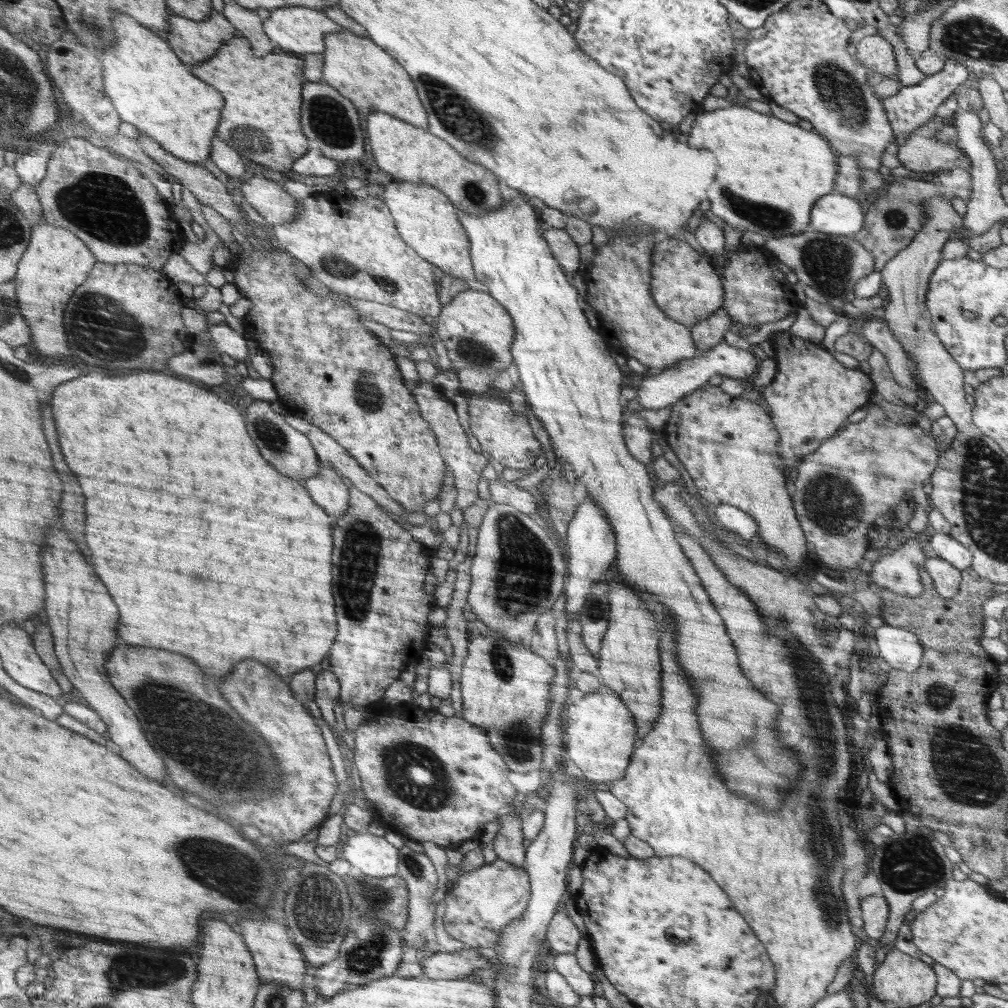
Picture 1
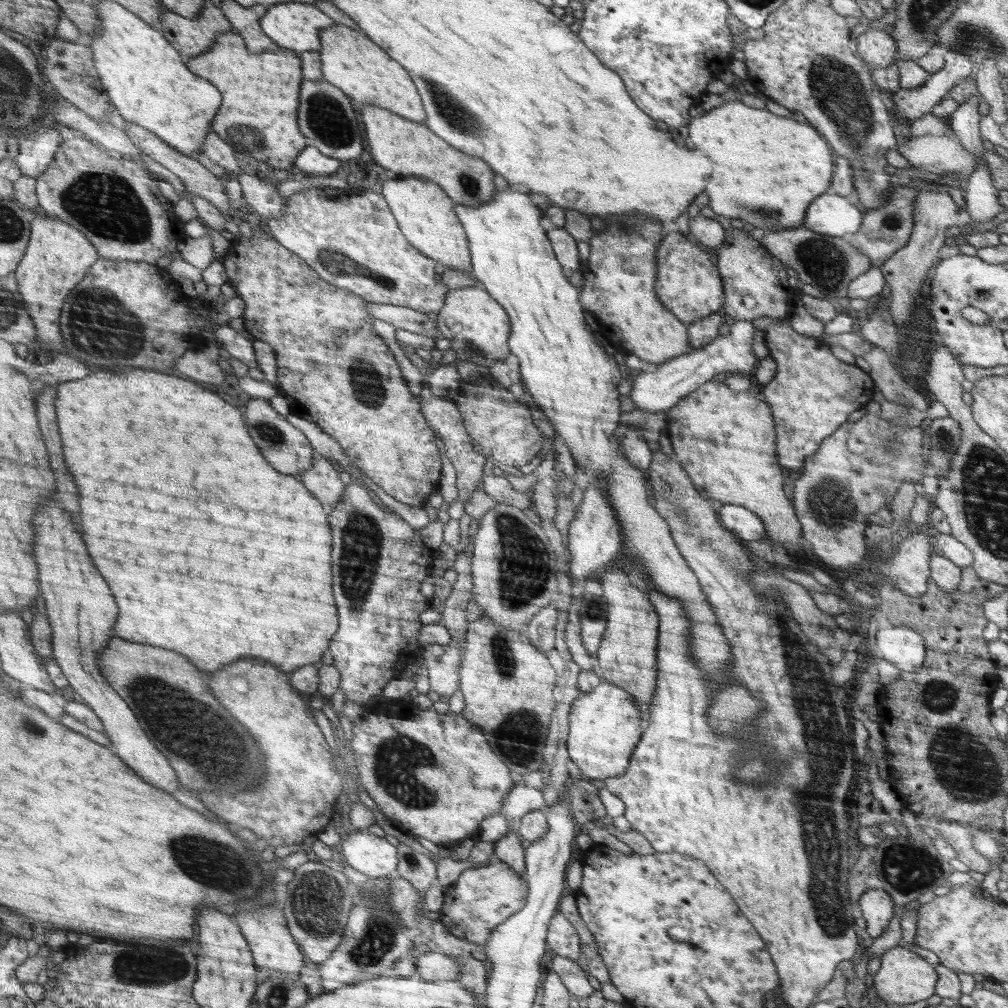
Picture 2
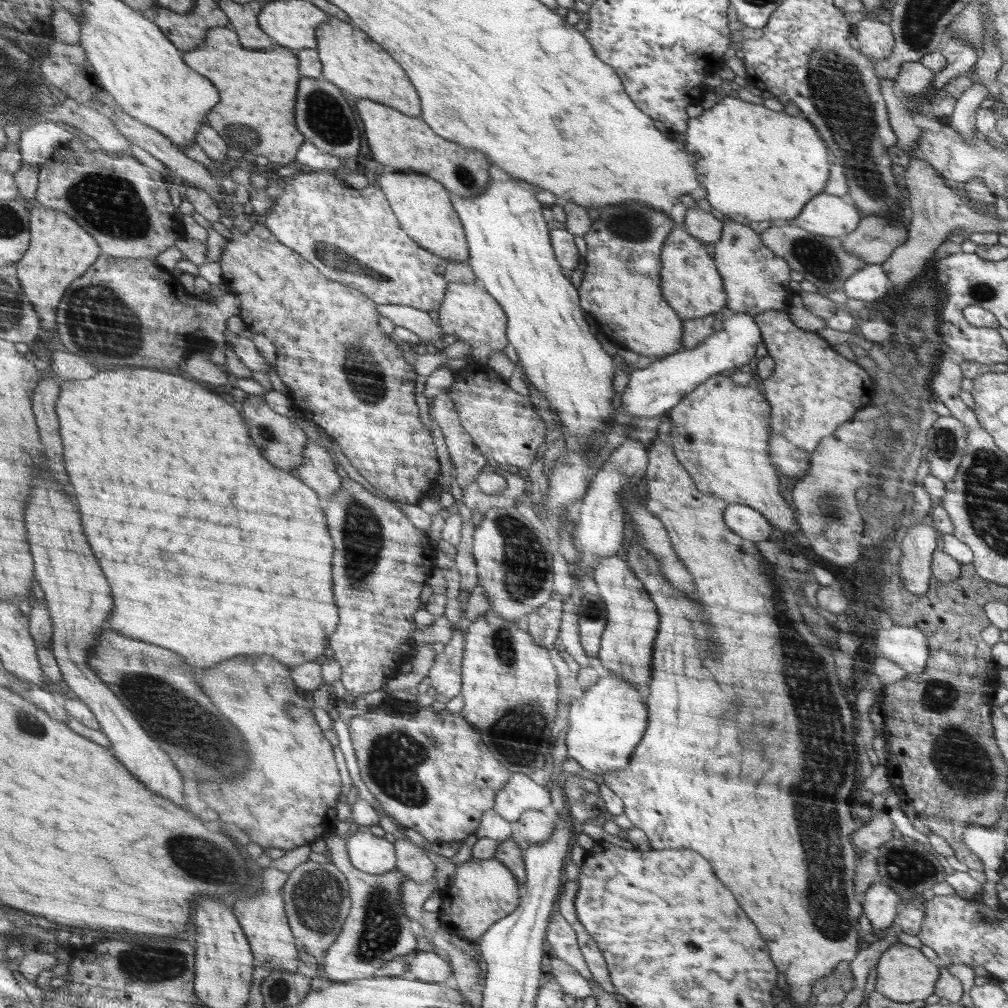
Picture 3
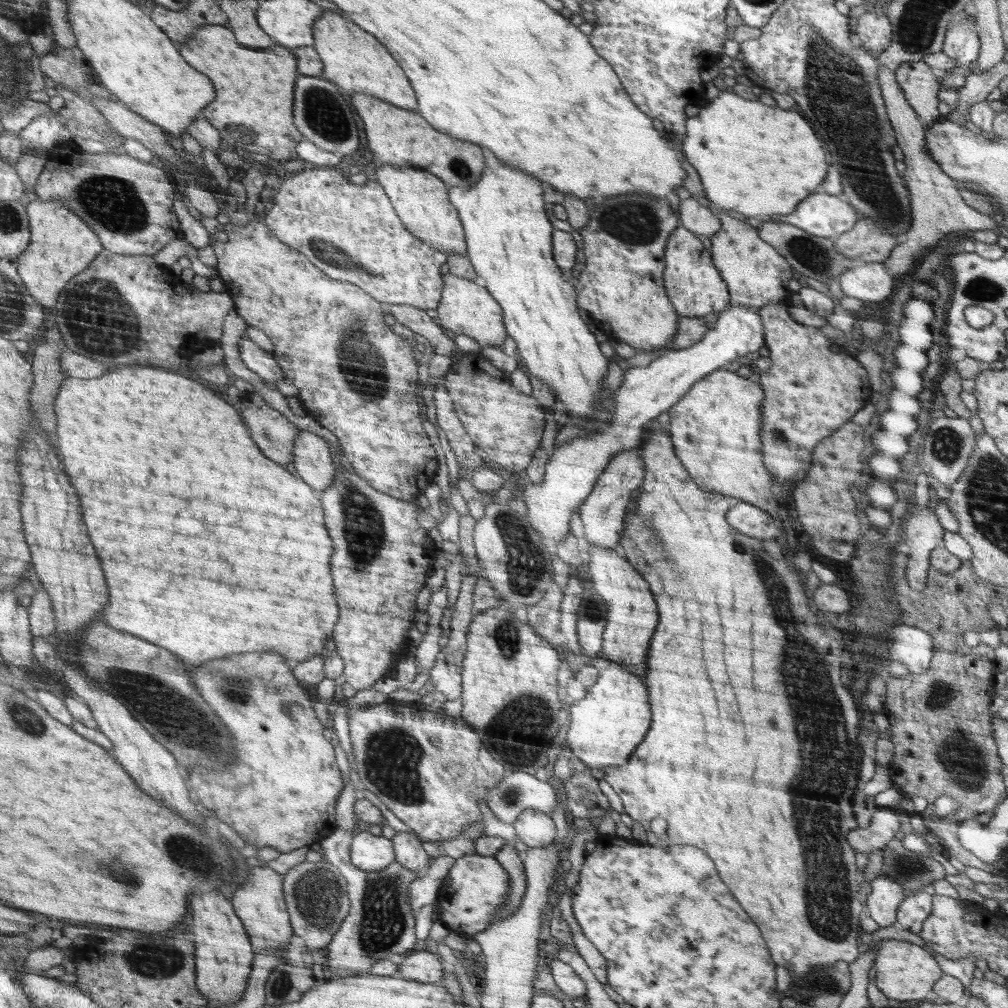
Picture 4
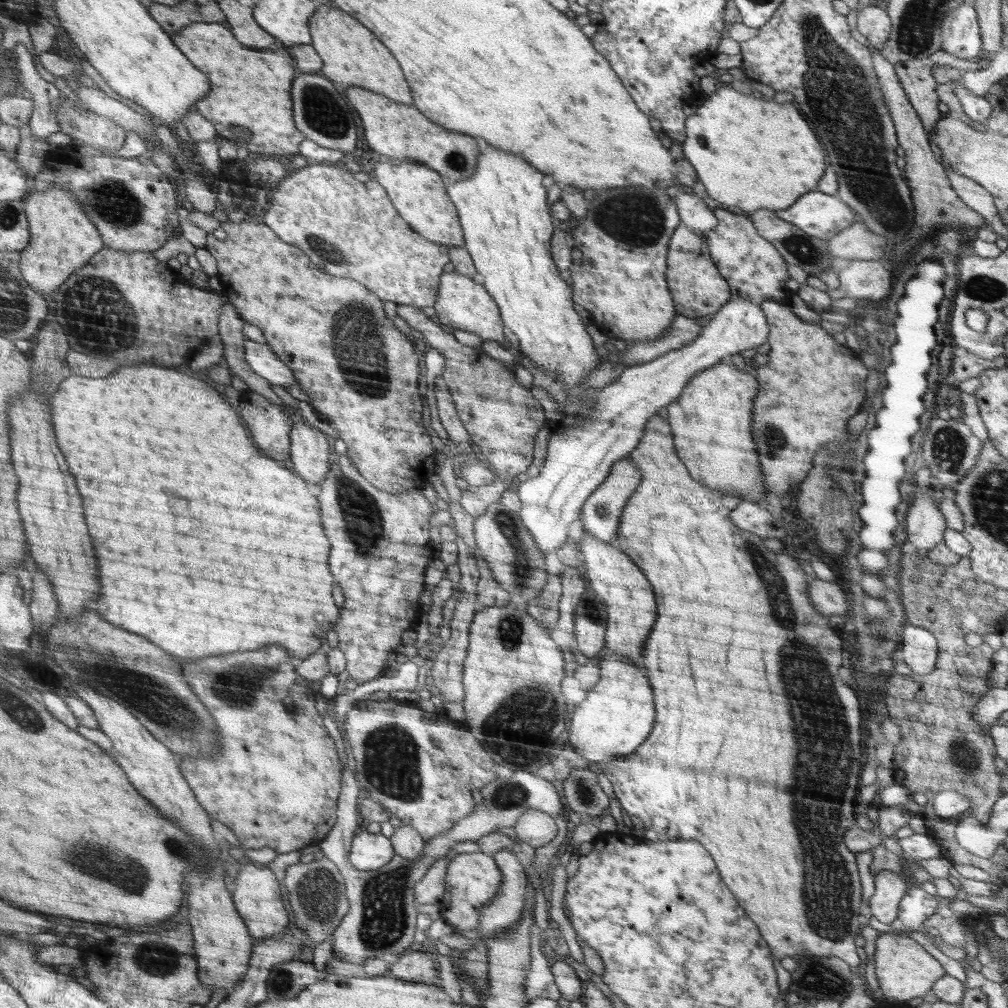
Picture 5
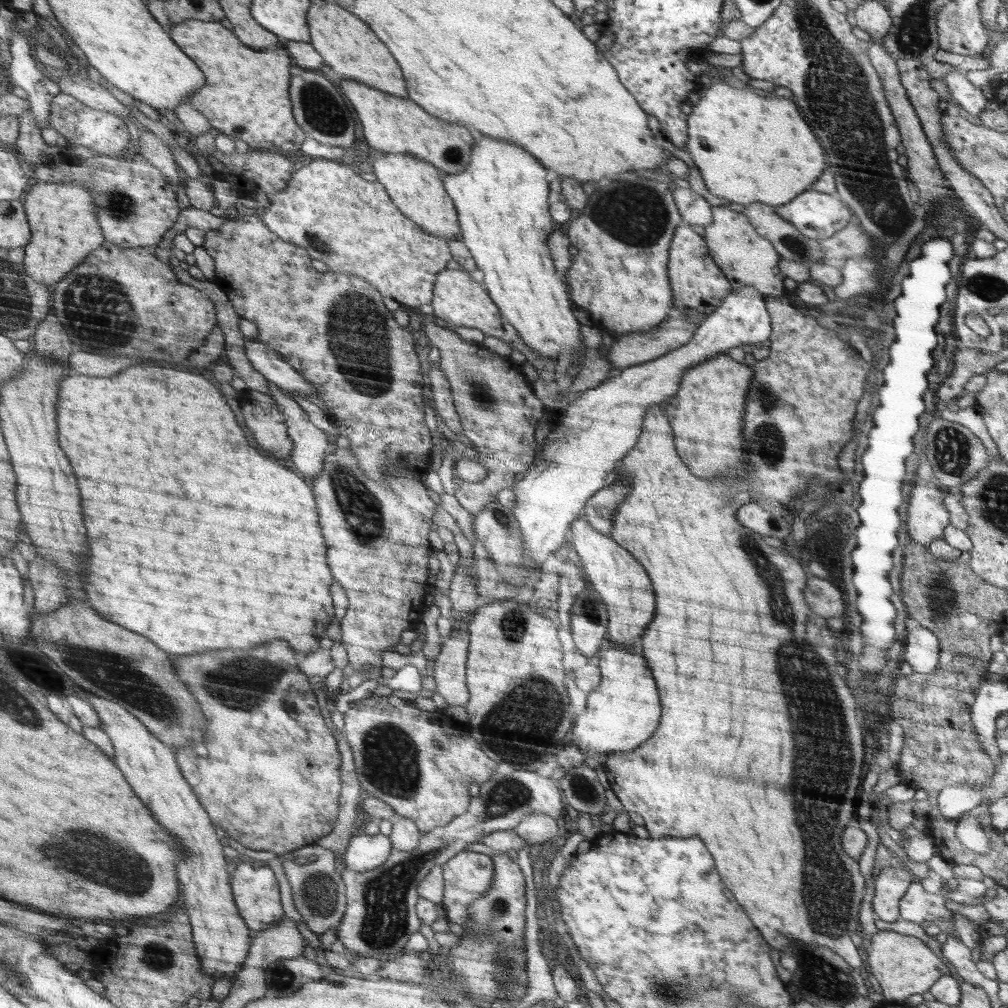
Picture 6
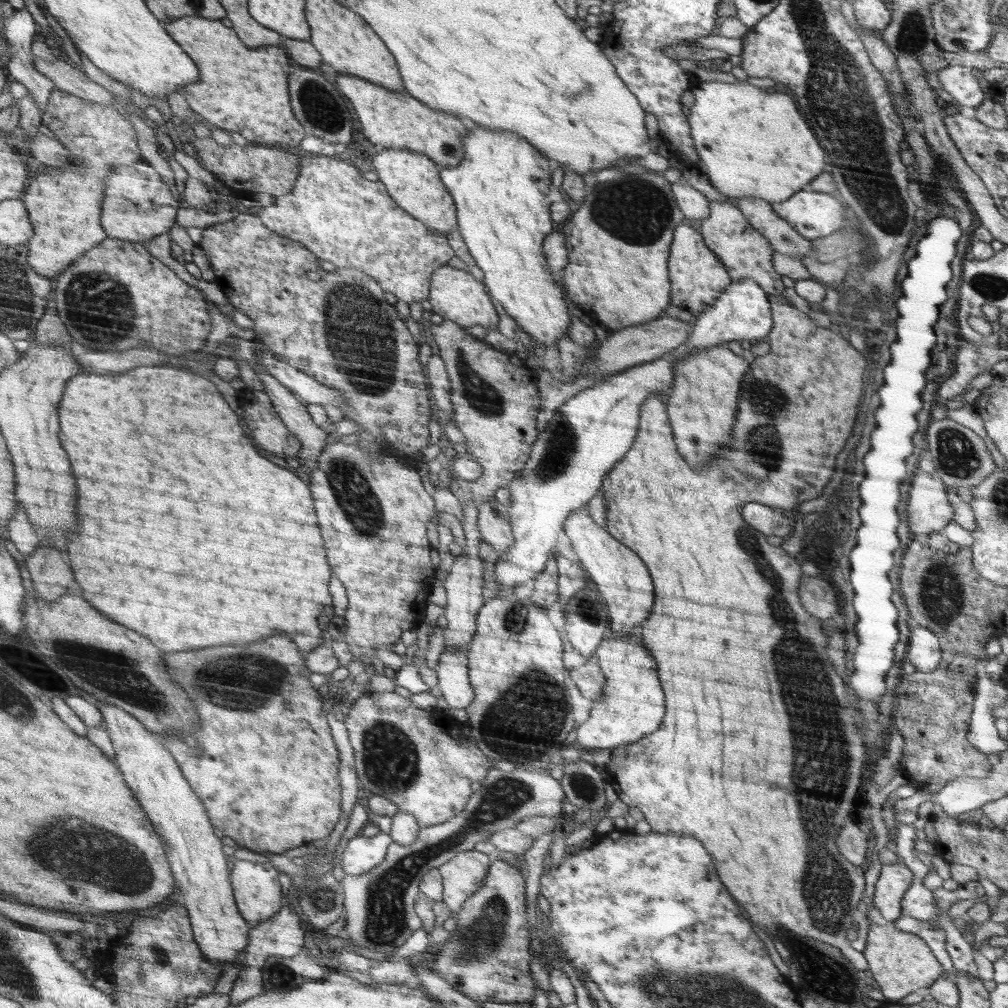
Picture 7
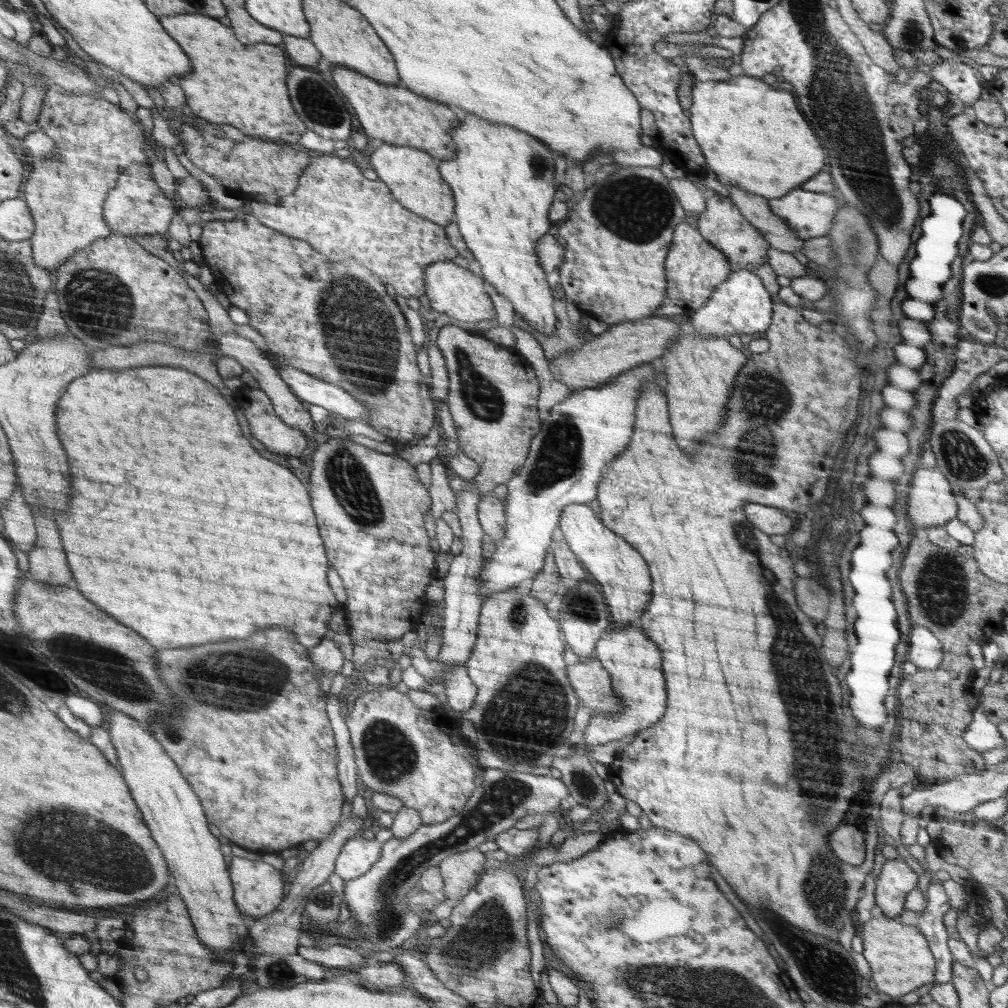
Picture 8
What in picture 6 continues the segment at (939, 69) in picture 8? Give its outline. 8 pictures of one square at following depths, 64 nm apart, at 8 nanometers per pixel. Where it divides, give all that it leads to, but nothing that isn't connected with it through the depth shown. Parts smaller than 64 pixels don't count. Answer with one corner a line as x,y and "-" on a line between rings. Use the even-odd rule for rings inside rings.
955,69
949,72
943,81
946,83
952,98
966,112
980,116
985,111
988,100
982,95
981,89
967,79
966,72

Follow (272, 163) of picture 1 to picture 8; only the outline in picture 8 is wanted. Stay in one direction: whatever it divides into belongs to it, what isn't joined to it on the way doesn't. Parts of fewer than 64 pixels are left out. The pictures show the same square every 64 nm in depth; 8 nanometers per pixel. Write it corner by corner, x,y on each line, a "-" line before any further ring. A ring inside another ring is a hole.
177,14
162,16
162,24
185,48
194,60
194,76
180,78
186,91
188,105
202,121
232,124
248,137
293,146
301,141
304,122
298,120
286,90
286,58
284,52
272,44
244,46
238,42
233,26
222,24
219,19
205,14
-
258,72
258,74
242,74

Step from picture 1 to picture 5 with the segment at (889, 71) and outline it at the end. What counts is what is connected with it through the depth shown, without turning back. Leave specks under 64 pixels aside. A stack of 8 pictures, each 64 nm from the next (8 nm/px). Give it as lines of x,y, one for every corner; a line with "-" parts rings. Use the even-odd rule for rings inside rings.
868,5
857,11
856,33
868,44
870,48
880,50
892,31
892,20
888,12
876,5

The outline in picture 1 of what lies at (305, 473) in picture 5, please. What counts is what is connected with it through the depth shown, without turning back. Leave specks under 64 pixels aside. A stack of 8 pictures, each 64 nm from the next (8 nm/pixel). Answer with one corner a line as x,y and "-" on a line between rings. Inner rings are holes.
322,464
319,474
306,479
306,488
310,488
310,496
330,512
330,516
340,518
348,508
348,488
342,484
338,471
332,470
328,464

